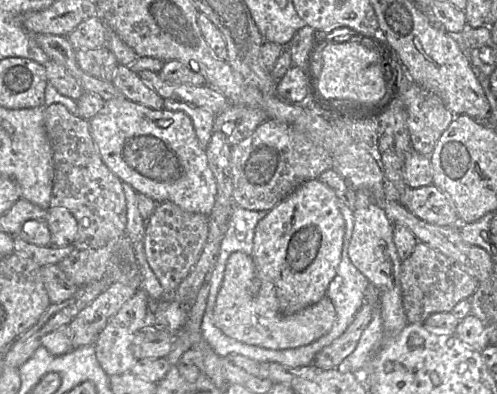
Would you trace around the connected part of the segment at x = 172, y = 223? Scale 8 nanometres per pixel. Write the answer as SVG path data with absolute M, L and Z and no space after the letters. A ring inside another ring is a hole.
M170 201L157 204L146 222L144 251L165 294L173 293L195 267L207 240L208 230L209 216L185 211Z

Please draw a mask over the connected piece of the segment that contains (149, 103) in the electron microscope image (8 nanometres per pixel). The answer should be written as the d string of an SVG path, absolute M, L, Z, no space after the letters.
M126 65L117 66L112 83L123 97L132 102L155 110L164 108L164 99Z

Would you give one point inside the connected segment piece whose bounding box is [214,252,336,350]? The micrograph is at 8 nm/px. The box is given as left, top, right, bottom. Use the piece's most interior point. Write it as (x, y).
(247, 309)

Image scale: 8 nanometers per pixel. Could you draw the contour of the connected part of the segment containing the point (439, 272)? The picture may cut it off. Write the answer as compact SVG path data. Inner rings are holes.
M418 242L410 257L402 262L400 282L409 323L424 323L434 313L451 312L461 300L471 298L480 284L452 259L423 242Z

